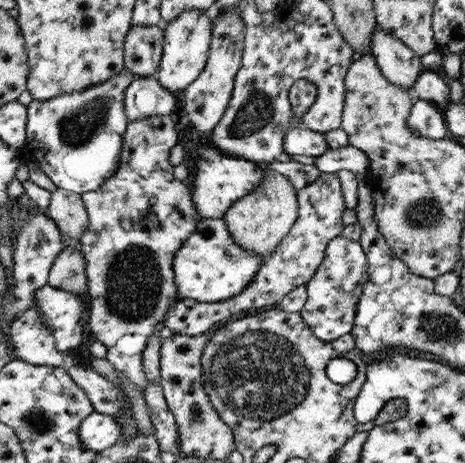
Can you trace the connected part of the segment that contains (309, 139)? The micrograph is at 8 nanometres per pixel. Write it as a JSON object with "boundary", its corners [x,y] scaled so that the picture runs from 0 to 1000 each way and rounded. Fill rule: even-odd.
{"boundary":[[[637,268],[615,292],[613,326],[626,335],[662,335],[682,341],[710,322],[692,287],[667,283],[649,268]]]}

